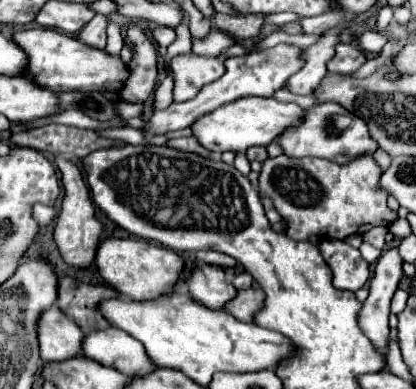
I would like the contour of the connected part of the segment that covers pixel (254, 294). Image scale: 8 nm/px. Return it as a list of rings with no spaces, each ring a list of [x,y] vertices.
[[[252,287],[250,289],[240,289],[236,293],[236,297],[230,299],[224,305],[224,309],[228,313],[232,313],[236,319],[248,323],[248,321],[252,321],[254,313],[262,307],[262,301],[264,301],[264,291],[262,289],[252,289]]]

